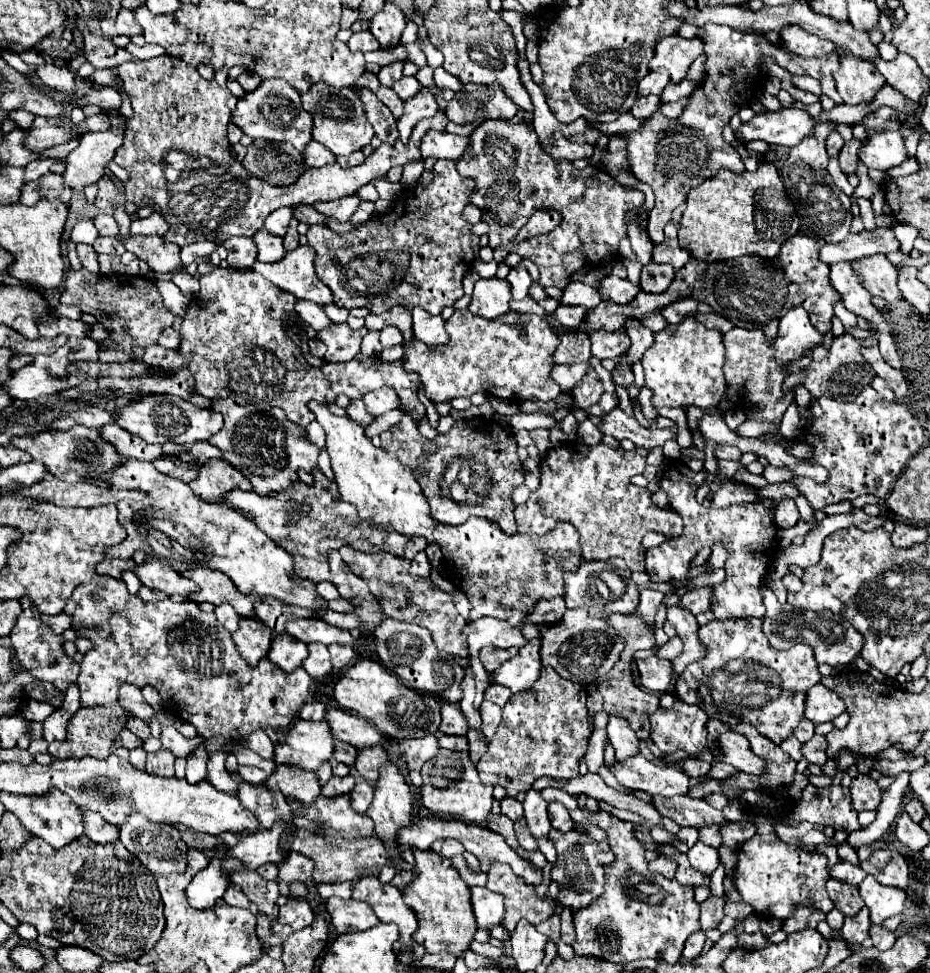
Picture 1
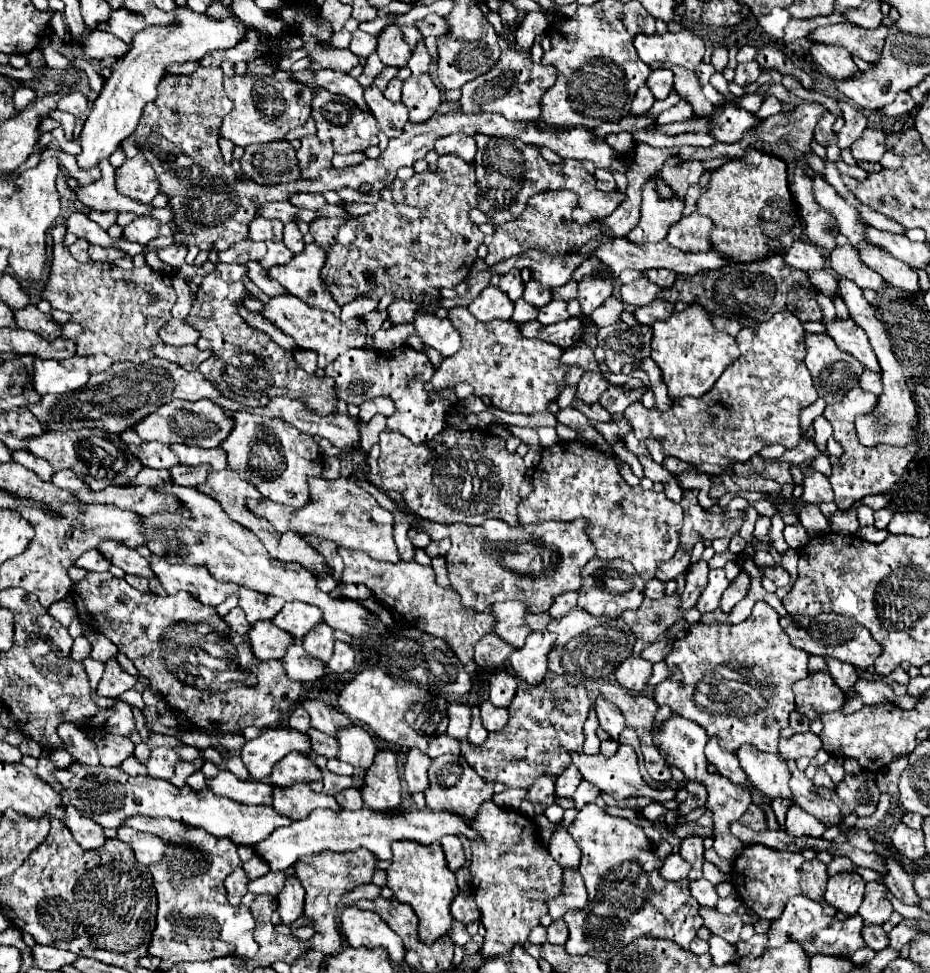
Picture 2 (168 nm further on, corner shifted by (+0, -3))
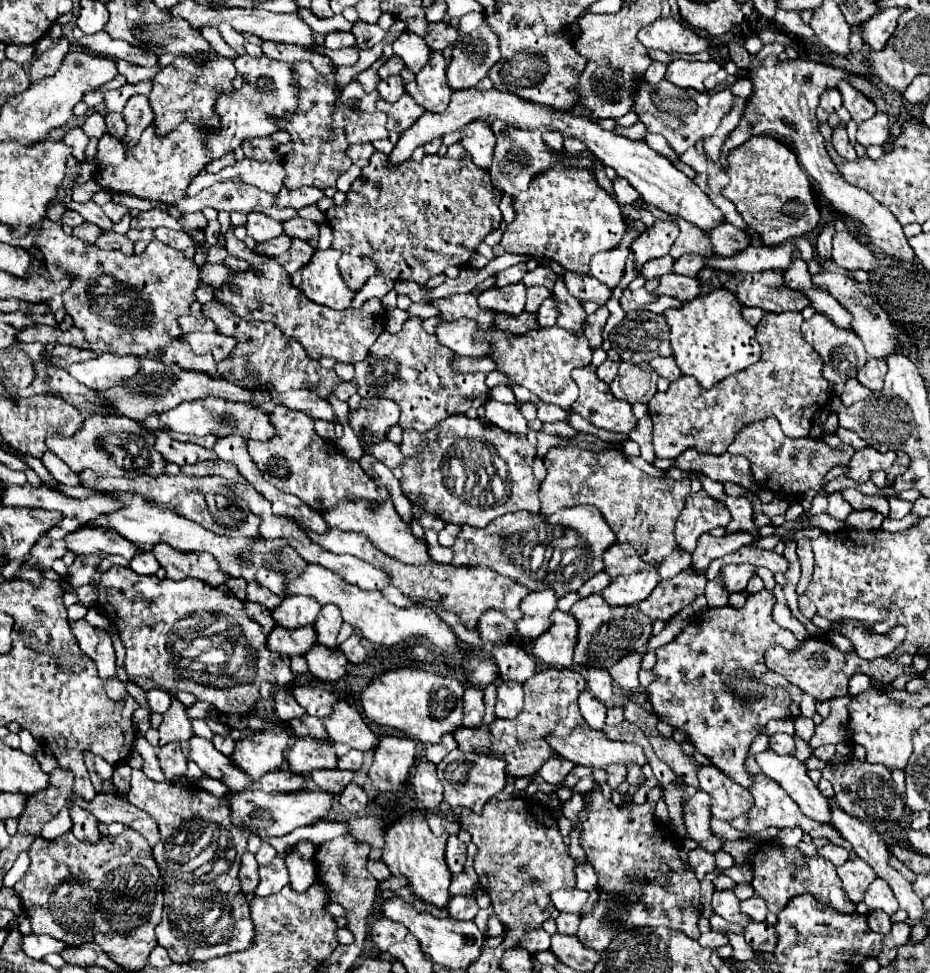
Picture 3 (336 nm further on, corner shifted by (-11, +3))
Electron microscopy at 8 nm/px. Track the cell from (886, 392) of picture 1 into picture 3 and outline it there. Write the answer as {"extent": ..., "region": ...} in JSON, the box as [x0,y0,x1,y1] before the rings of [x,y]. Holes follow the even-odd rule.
{"extent":[856,359,886,391],"region":[[[868,359],[868,363],[858,371],[856,379],[860,379],[862,385],[870,387],[872,391],[880,391],[884,387],[884,377],[886,377],[886,361],[884,359]]]}

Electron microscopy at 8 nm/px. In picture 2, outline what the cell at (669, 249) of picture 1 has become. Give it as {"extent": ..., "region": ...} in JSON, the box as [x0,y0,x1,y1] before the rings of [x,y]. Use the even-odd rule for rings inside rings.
{"extent":[667,213,711,251],"region":[[[691,213],[689,217],[683,217],[669,229],[667,241],[681,251],[709,251],[709,231],[711,219],[699,213]]]}

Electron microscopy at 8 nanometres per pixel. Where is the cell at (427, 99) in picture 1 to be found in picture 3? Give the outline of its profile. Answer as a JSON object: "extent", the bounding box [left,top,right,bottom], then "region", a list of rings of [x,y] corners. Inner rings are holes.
{"extent":[406,51,452,113],"region":[[[434,51],[430,55],[428,63],[416,73],[416,79],[406,85],[406,93],[412,95],[426,111],[442,113],[448,107],[452,89],[448,87],[446,59],[442,51]]]}

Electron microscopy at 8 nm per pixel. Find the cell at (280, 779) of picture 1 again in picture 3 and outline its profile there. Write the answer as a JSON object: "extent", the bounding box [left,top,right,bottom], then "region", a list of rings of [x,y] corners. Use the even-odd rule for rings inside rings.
{"extent":[286,737,336,775],"region":[[[298,737],[288,755],[286,761],[290,765],[290,771],[296,775],[300,773],[312,773],[316,769],[334,769],[336,767],[336,753],[332,749],[332,743],[318,741],[318,739],[306,739]]]}

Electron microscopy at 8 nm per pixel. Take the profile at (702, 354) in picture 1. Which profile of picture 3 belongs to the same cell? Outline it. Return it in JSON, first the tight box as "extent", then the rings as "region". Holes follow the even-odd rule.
{"extent":[664,287,760,389],"region":[[[724,287],[714,289],[710,295],[696,297],[680,309],[664,313],[670,325],[670,343],[676,365],[684,375],[696,377],[702,389],[712,389],[718,381],[738,371],[748,369],[760,359],[760,345],[754,339],[754,327],[740,317],[742,305]]]}

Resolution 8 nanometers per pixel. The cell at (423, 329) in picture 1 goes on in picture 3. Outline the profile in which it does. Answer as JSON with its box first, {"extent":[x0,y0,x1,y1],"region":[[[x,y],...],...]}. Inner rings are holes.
{"extent":[436,319,490,357],"region":[[[440,319],[436,325],[436,337],[456,355],[486,357],[490,353],[490,345],[474,341],[476,329],[478,329],[476,323],[470,319],[454,319],[454,321]]]}

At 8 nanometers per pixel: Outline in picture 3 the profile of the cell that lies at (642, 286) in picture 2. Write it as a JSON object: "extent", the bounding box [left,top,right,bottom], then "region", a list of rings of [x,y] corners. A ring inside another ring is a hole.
{"extent":[654,275,700,303],"region":[[[662,275],[658,279],[658,287],[654,289],[654,295],[668,295],[668,297],[676,297],[682,303],[688,303],[692,299],[696,299],[700,293],[700,281],[692,279],[692,277],[682,277],[682,275]]]}

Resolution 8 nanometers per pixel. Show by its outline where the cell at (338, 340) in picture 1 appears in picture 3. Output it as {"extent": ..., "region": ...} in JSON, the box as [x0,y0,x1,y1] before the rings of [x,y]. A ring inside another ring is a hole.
{"extent":[200,259,386,363],"region":[[[274,259],[266,265],[252,267],[246,273],[232,273],[224,265],[206,263],[200,269],[200,279],[214,287],[218,301],[226,303],[236,315],[250,321],[272,321],[284,335],[296,339],[312,359],[334,357],[344,363],[358,363],[366,357],[370,345],[385,330],[386,313],[379,298],[366,301],[358,309],[336,311],[318,303],[312,303],[298,287],[290,283],[290,277]]]}

